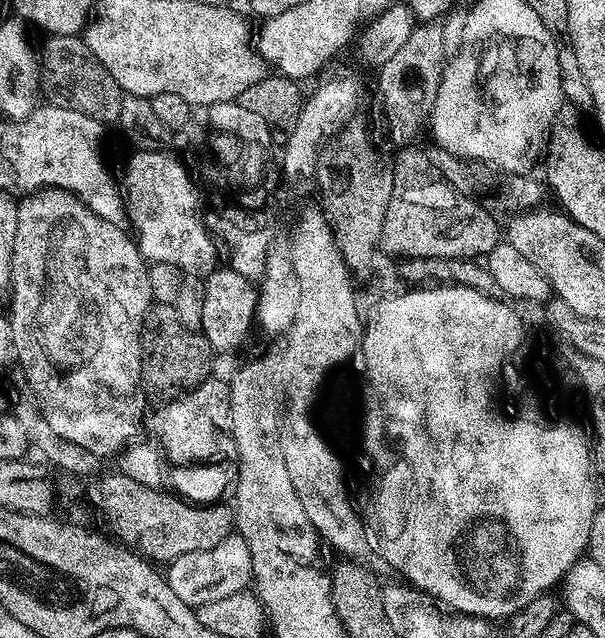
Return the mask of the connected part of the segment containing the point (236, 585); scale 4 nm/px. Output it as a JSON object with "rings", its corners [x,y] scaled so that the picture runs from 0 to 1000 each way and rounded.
{"rings":[[[392,835],[379,837],[372,848],[352,854],[352,861],[326,861],[326,867],[299,867],[299,873],[283,878],[273,889],[276,920],[293,929],[306,948],[326,953],[345,948],[364,936],[379,936],[392,929],[398,917],[417,912],[415,875],[405,848]]]}

